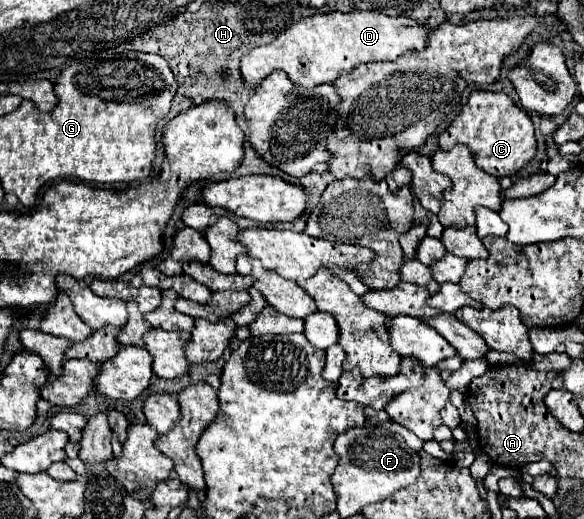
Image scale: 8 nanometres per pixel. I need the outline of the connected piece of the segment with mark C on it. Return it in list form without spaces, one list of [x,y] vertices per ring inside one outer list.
[[[472,90],[460,114],[438,136],[438,148],[448,150],[454,144],[468,146],[476,166],[480,166],[484,172],[496,178],[516,174],[536,154],[536,138],[530,116],[524,110],[520,110],[514,104],[514,100],[508,98],[504,92],[490,90]]]

